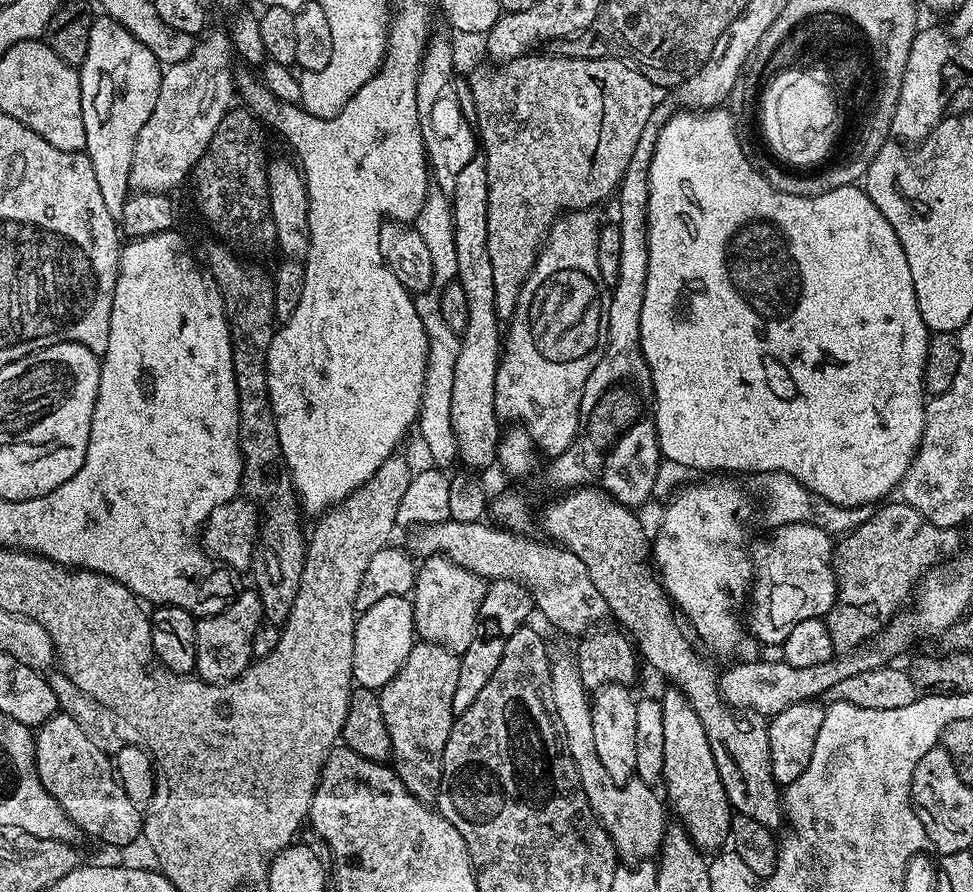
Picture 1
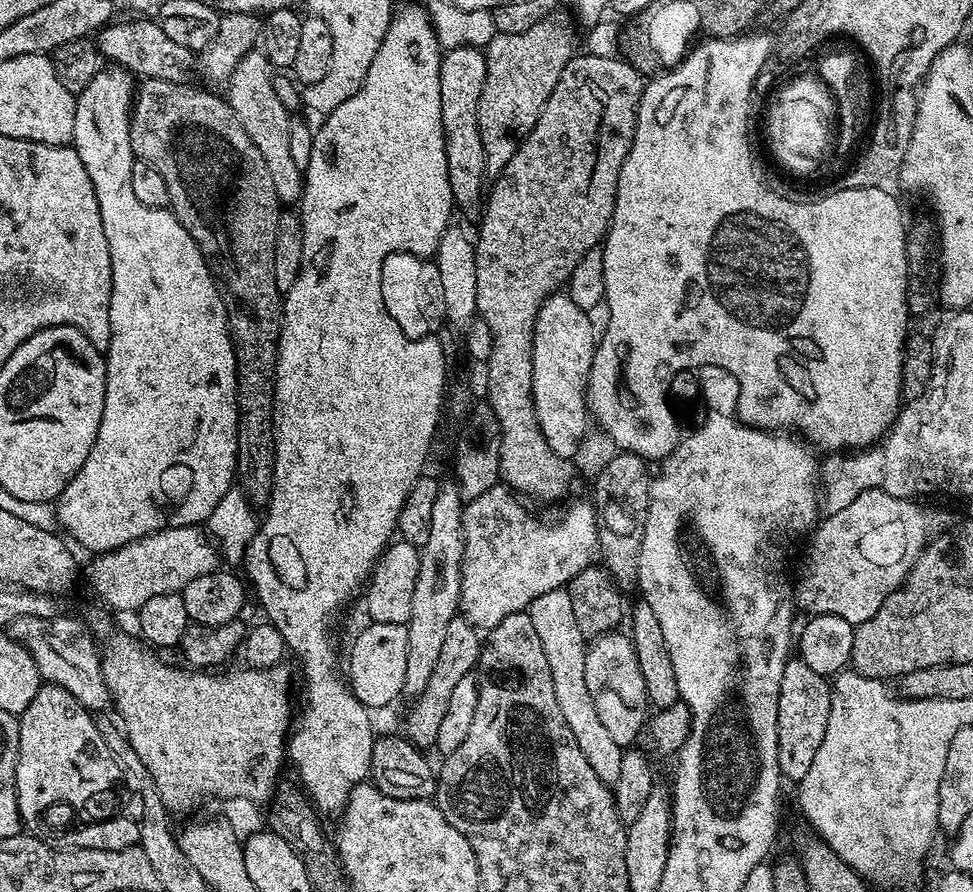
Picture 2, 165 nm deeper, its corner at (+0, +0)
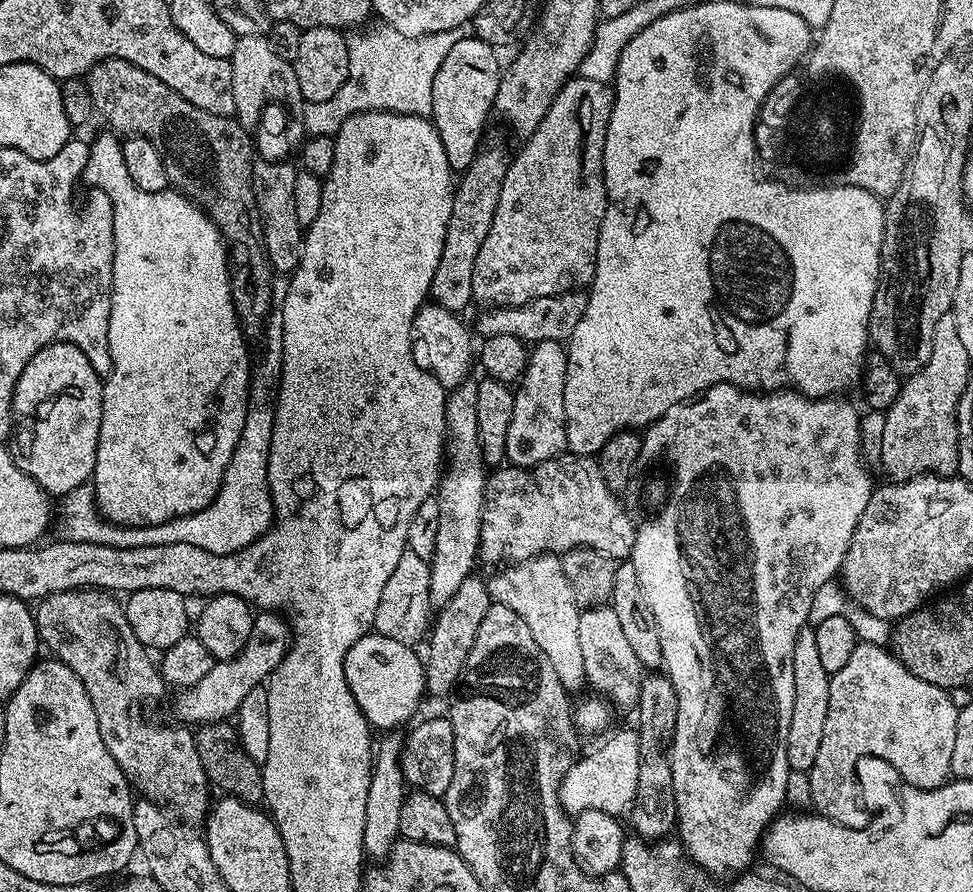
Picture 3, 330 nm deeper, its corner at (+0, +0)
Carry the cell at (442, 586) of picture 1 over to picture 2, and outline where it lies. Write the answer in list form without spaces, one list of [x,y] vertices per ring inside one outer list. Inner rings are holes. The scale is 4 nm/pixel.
[[[503,482],[464,505],[460,612],[477,630],[490,630],[502,618],[525,611],[538,594],[567,586],[597,559],[600,543],[591,503],[570,505],[553,524],[539,520],[527,506]]]

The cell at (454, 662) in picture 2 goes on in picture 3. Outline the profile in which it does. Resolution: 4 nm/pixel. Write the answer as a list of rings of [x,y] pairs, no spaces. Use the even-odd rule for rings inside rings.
[[[473,574],[458,586],[454,598],[446,602],[446,606],[435,613],[430,624],[430,635],[427,637],[428,656],[424,661],[424,686],[429,697],[444,696],[456,687],[456,680],[466,666],[466,658],[470,658],[470,650],[474,646],[474,638],[478,638],[478,626],[482,626],[482,618],[486,618],[486,610],[494,603],[488,593],[485,577]]]

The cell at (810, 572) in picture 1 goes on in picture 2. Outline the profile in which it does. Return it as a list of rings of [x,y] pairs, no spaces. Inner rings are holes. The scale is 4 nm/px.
[[[878,487],[858,494],[858,498],[854,498],[846,510],[827,513],[807,537],[804,569],[800,572],[800,581],[794,584],[795,607],[799,611],[801,608],[804,614],[814,616],[834,614],[838,618],[846,618],[846,622],[854,626],[874,618],[888,595],[908,577],[908,571],[915,566],[925,544],[940,530],[935,528],[944,524],[942,513],[932,513],[928,508],[920,509],[920,506],[915,500],[894,498],[894,494],[886,494],[883,487]]]

